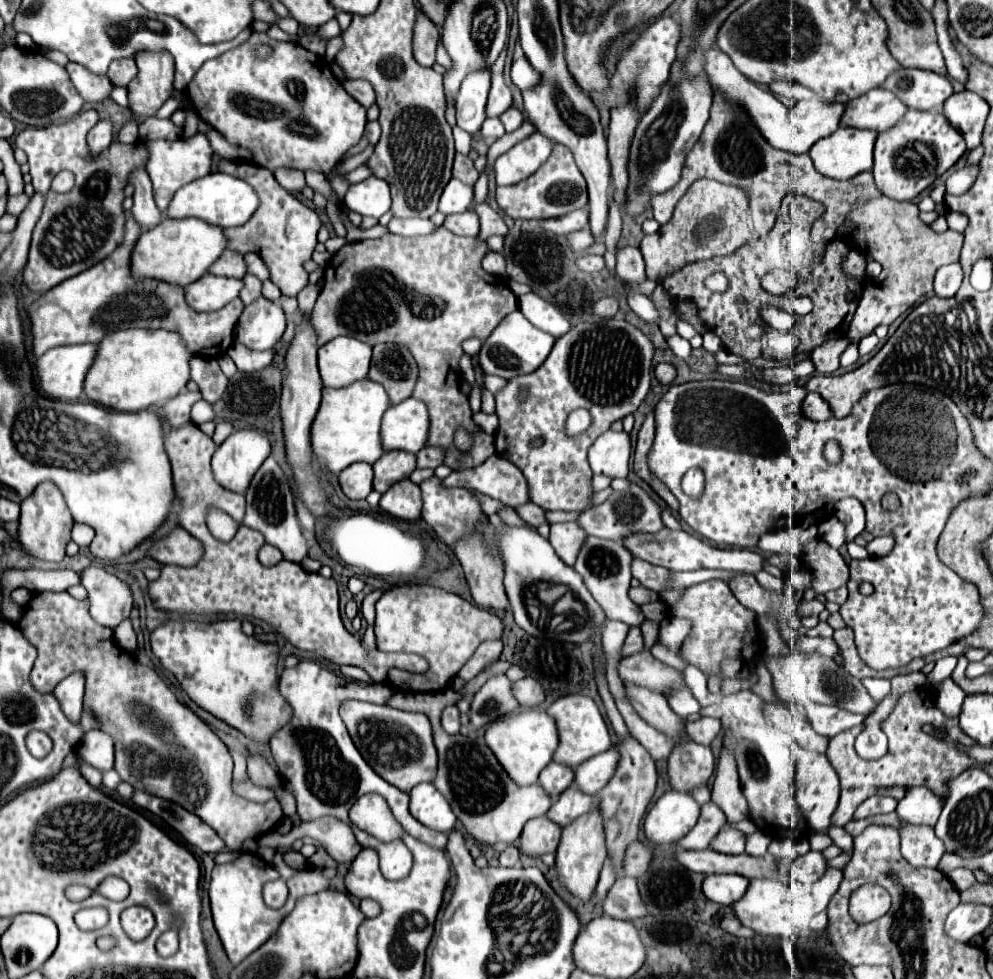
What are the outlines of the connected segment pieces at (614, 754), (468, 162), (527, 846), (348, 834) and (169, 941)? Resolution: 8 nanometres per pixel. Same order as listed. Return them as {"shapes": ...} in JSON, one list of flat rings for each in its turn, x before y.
{"shapes":[[[611,748,607,752,601,752,601,754,589,758,587,762,579,764,575,768,577,788,581,788,581,792,585,792,585,794,595,796,613,776,617,760,619,760,619,752,617,752,617,748]],[[455,154,455,164,453,164,453,178,465,182,465,184,475,184,479,178,479,172,473,166,473,160,467,154]],[[547,816,533,818,525,824,519,838,519,852,525,856,541,858,547,852,555,852,559,846,561,828]],[[325,816,321,820,313,820,313,822,301,822,301,838,303,836,311,836,317,838,319,842,323,842,325,850,339,862,339,864,351,864,357,856,357,852,361,850,359,842,355,840,351,826,335,820,331,816]],[[169,930,159,936,157,940,157,952,161,956,173,956,177,952,177,930]]]}

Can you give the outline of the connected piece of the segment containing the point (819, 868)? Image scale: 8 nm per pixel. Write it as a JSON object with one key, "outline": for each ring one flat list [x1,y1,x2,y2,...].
{"outline":[[811,850,793,862,793,878,797,878,803,884,817,882,825,874,825,870,827,870,827,860,821,852]]}

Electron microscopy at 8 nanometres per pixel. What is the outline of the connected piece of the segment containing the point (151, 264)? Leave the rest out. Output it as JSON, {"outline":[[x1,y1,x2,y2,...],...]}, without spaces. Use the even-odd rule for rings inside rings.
{"outline":[[199,218,183,220,163,220,157,228,151,228,139,236,131,254,131,276,135,280,153,278,177,286,187,286,207,274,207,268,221,256,225,250,223,228,207,224]]}

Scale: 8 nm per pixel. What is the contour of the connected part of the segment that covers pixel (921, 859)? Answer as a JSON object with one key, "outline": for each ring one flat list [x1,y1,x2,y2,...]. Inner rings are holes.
{"outline":[[901,822,901,854,911,866,937,868,945,846,929,826]]}

